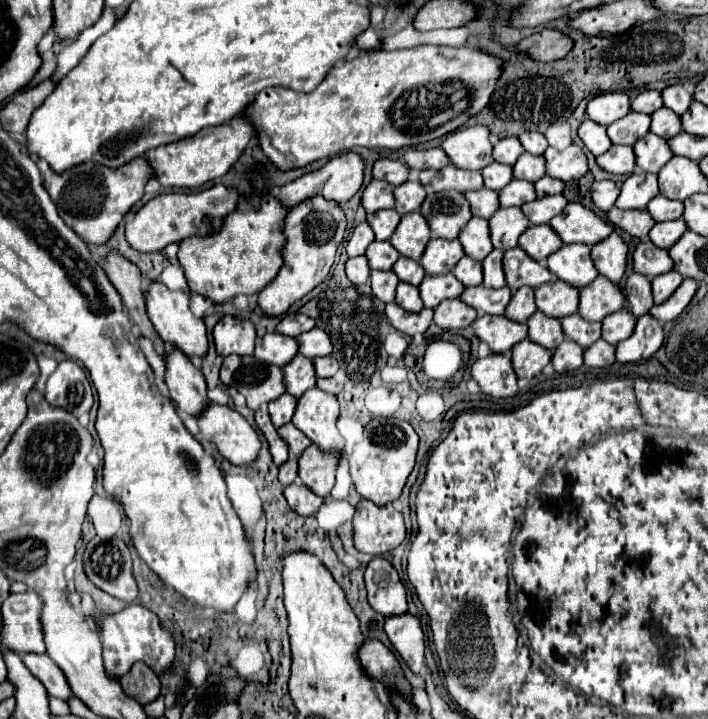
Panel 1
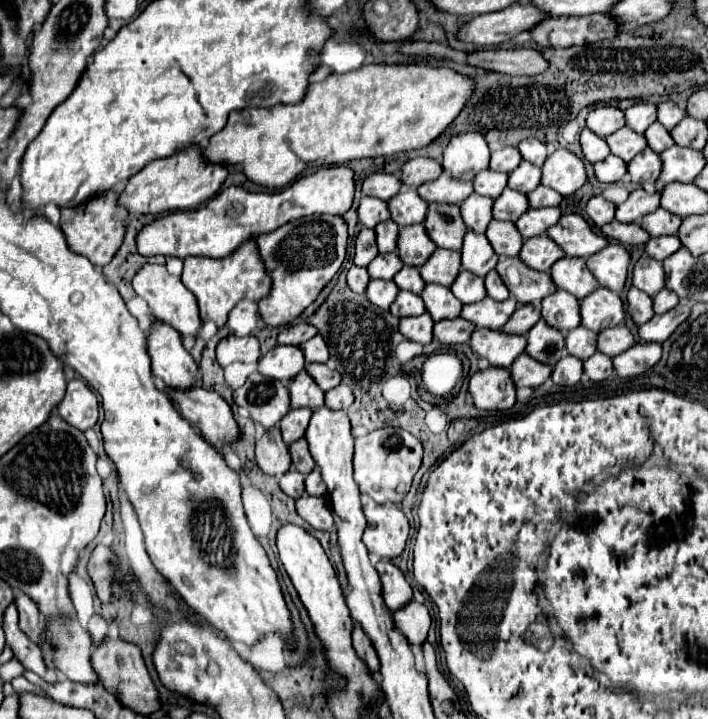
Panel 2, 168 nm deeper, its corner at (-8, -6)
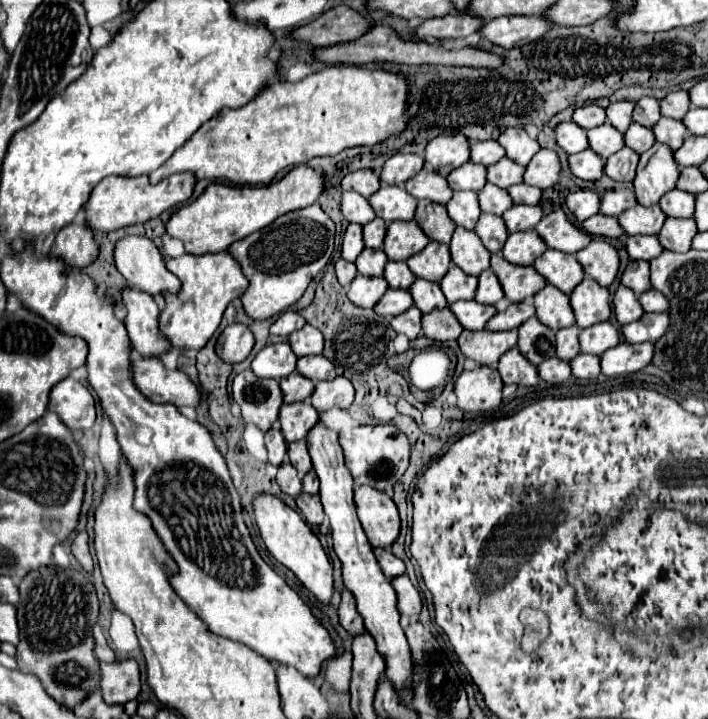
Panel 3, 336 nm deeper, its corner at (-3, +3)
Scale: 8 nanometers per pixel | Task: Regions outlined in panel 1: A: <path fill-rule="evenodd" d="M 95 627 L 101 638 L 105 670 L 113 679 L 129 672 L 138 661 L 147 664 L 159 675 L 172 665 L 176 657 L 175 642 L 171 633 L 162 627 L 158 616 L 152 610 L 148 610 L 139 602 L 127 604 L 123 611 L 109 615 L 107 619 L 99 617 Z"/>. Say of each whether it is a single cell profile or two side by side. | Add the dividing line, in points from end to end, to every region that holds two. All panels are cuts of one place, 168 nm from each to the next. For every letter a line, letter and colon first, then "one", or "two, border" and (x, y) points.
A: one

